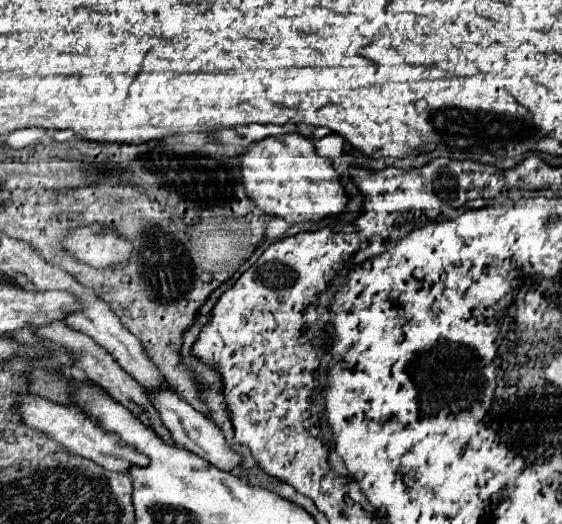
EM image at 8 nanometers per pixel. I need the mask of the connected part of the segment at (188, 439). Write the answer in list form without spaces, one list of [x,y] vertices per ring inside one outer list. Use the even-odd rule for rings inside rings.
[[[163,390],[163,394],[151,394],[149,398],[155,402],[155,408],[159,410],[161,418],[163,418],[163,424],[171,430],[171,436],[175,438],[175,442],[179,442],[179,446],[183,446],[185,450],[191,450],[193,454],[205,458],[207,462],[211,462],[213,466],[217,466],[219,470],[225,470],[225,472],[235,472],[241,466],[243,458],[233,448],[227,446],[221,428],[217,424],[213,424],[201,412],[191,408],[173,390]]]

